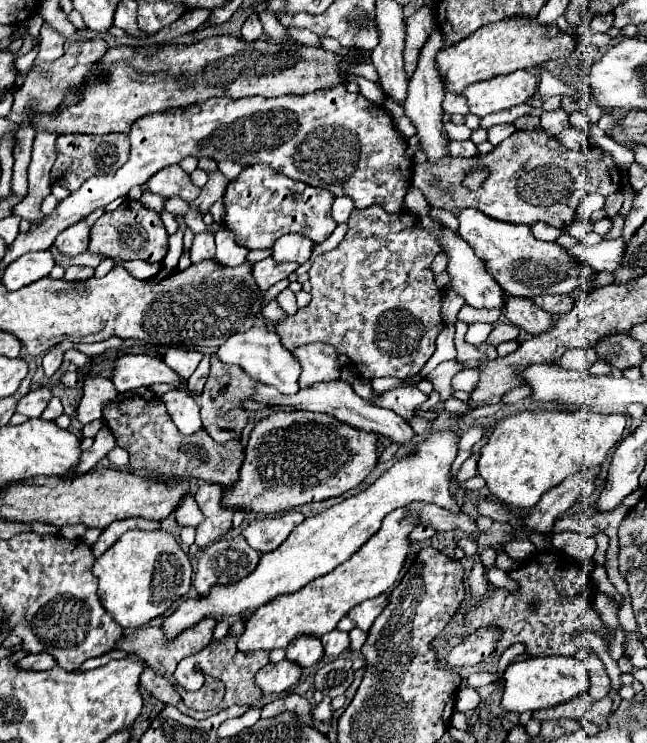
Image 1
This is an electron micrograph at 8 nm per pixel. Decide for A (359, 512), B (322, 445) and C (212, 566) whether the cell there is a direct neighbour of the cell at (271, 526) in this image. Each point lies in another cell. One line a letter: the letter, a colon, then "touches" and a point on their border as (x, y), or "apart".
A: touches (285, 539)
B: touches (280, 512)
C: touches (249, 544)

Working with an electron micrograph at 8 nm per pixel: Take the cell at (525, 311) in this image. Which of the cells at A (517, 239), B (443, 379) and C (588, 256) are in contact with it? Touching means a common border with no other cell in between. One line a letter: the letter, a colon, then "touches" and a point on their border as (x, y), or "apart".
A: touches (519, 296)
B: apart
C: apart

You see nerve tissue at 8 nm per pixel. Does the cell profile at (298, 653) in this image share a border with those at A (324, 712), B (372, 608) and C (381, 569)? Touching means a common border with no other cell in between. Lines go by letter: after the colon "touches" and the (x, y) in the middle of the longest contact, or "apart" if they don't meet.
A: apart
B: apart
C: touches (301, 636)

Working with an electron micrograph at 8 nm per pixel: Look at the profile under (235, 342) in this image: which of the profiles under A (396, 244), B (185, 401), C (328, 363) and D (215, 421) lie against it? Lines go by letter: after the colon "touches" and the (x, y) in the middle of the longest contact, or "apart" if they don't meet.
A: touches (280, 339)
B: apart
C: touches (298, 365)
D: touches (236, 365)

